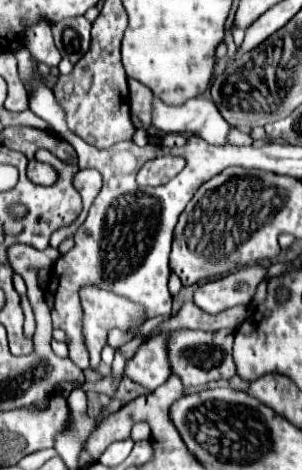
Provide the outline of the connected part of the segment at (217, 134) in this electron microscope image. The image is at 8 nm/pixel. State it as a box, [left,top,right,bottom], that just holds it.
[154,96,228,144]

